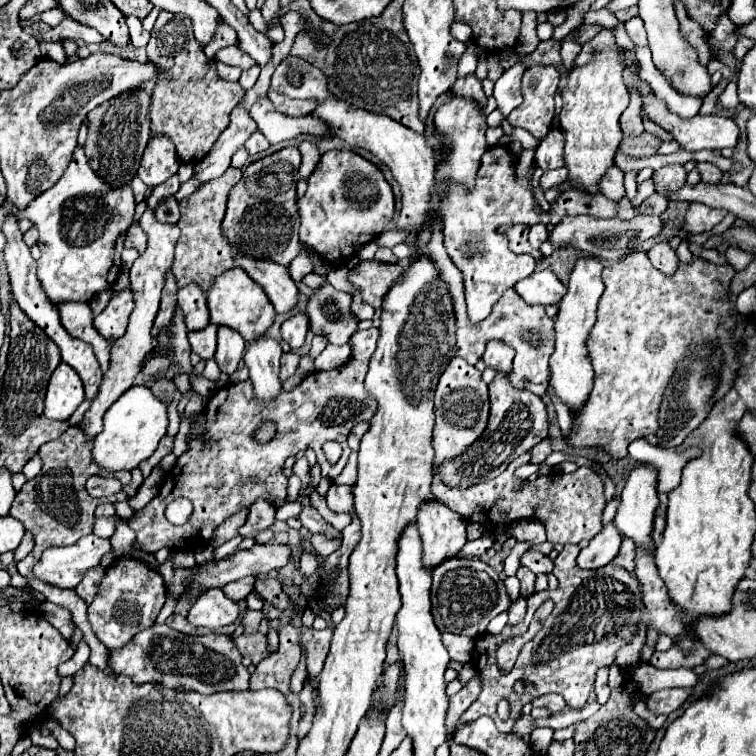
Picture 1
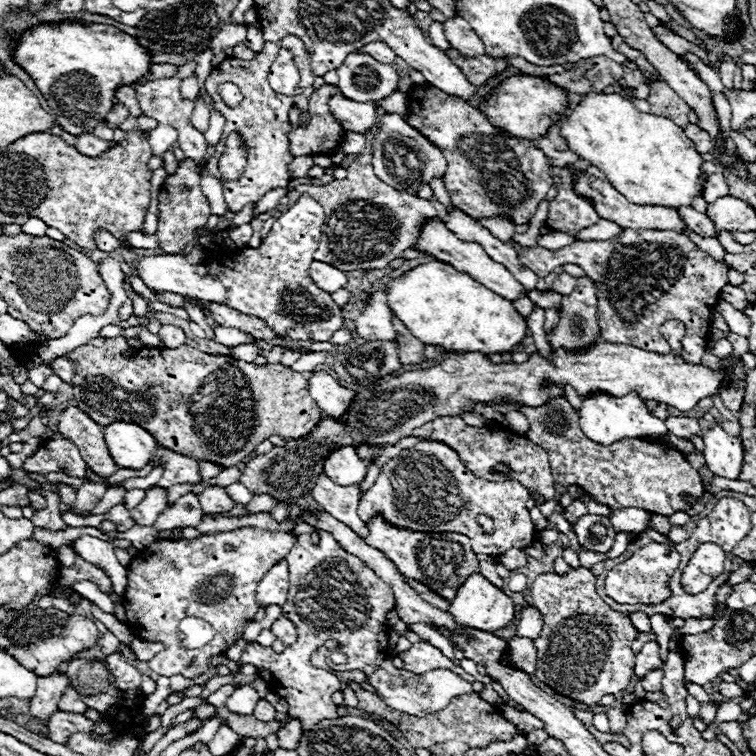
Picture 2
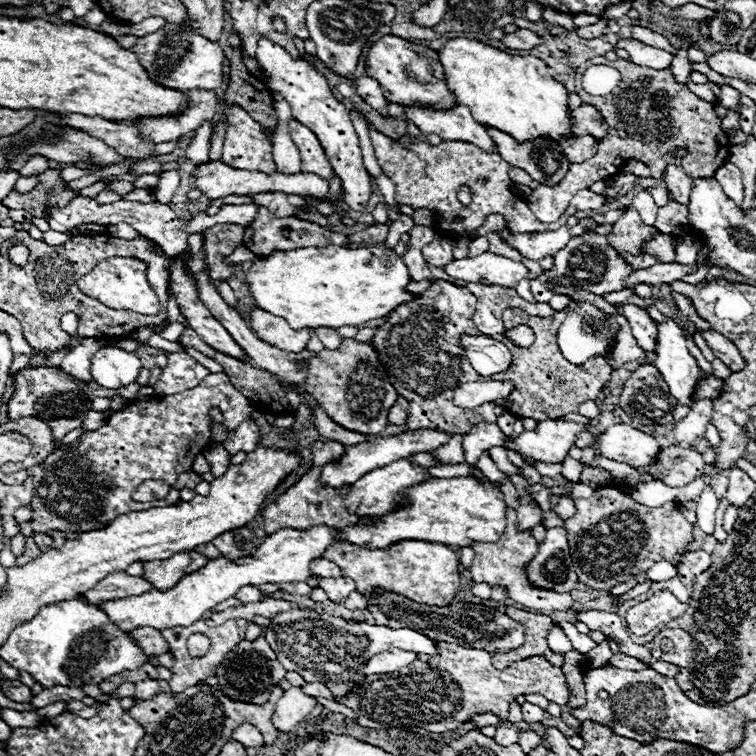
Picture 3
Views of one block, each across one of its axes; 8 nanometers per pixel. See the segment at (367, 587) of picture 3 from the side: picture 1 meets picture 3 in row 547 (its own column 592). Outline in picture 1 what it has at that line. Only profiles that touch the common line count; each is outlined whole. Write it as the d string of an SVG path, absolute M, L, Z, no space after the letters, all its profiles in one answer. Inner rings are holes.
M632 252L624 260L606 266L602 272L604 280L604 294L598 302L598 320L590 332L588 338L588 352L592 354L592 366L594 366L594 390L588 396L584 408L578 412L570 444L578 448L602 448L604 452L612 454L614 458L626 458L628 456L628 444L636 438L646 438L650 434L656 434L658 430L658 414L660 414L660 402L664 398L666 388L670 386L674 374L678 372L678 364L684 362L686 352L690 350L690 344L698 346L718 346L722 350L722 366L720 370L714 370L712 376L716 378L716 390L712 396L712 404L716 404L730 388L736 378L738 362L736 362L736 350L732 346L728 330L734 328L734 314L736 306L734 302L728 302L728 284L734 278L736 270L732 266L720 266L706 262L702 258L696 258L686 264L680 262L676 274L668 276L662 274L648 262L646 252Z

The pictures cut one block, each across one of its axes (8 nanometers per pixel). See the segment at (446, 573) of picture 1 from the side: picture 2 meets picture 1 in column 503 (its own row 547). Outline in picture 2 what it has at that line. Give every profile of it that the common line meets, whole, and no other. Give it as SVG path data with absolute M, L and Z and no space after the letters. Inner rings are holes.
M584 514L574 522L574 534L586 550L592 552L610 552L610 546L614 544L616 530L612 522L606 516L598 514Z

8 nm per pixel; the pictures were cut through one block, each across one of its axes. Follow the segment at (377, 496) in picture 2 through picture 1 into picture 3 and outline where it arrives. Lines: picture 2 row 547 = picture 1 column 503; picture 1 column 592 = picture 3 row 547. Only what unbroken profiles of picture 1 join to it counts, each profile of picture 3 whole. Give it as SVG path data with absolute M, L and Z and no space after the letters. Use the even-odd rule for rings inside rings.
M508 508L508 526L506 526L506 534L502 534L502 538L498 542L490 542L490 544L482 544L476 542L472 544L474 548L474 562L470 568L470 576L474 582L486 582L490 588L494 586L502 586L508 590L508 598L512 598L518 604L524 604L528 608L536 608L536 610L562 610L566 612L568 608L572 608L572 598L570 594L558 594L552 590L538 590L538 588L530 588L530 584L526 582L526 576L522 574L522 566L526 562L532 560L532 556L538 550L538 542L528 534L518 534L516 532L516 512L512 508Z

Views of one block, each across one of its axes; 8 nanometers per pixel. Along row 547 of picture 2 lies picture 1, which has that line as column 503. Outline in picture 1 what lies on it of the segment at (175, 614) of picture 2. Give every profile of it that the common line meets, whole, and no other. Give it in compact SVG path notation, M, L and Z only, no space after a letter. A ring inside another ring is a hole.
M490 146L488 152L482 158L476 186L474 190L466 190L464 186L450 186L448 194L442 198L440 214L444 216L444 246L448 250L448 256L456 264L456 268L464 276L464 290L466 290L466 306L468 306L468 318L476 326L476 322L482 322L492 312L492 306L500 300L500 294L504 290L512 288L518 280L530 276L534 272L534 256L530 254L514 254L508 248L508 236L506 230L512 224L536 224L540 222L538 212L534 210L534 198L528 190L528 178L518 180L516 178L516 160L510 152L510 148L504 146Z

